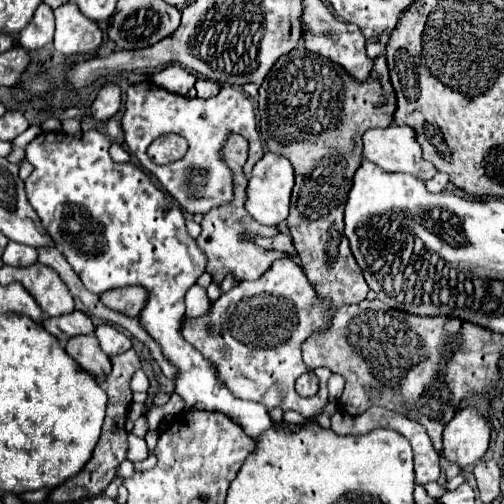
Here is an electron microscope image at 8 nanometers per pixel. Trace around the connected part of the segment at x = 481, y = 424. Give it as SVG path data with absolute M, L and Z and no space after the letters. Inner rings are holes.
M459 409L457 415L445 425L443 455L459 467L473 465L485 455L489 447L489 433L489 421L479 409Z

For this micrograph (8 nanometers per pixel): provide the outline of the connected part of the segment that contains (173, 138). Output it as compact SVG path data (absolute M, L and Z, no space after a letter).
M163 135L149 145L147 154L154 163L164 165L181 159L187 149L185 138L179 135Z

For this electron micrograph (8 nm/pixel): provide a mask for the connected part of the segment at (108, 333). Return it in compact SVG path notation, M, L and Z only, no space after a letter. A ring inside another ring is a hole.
M101 325L95 331L95 337L99 339L99 345L103 349L103 353L107 353L109 357L113 355L121 355L131 347L131 341L127 335L123 335L121 331L117 331L113 325Z

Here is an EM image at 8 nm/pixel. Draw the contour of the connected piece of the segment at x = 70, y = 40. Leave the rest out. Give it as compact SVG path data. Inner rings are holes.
M75 1L55 9L55 27L55 49L63 55L93 51L103 41L103 33L97 23L89 21Z

